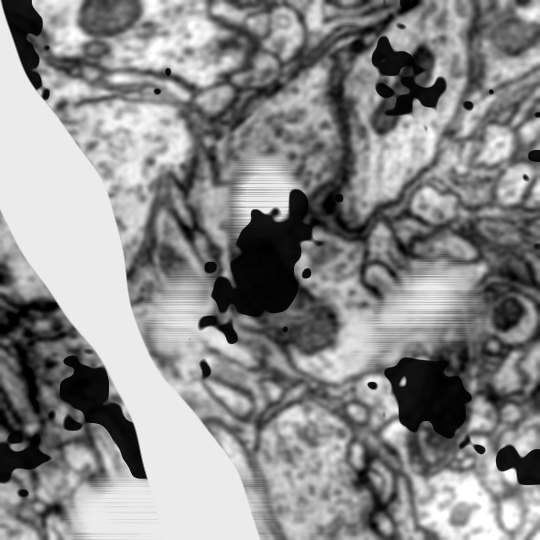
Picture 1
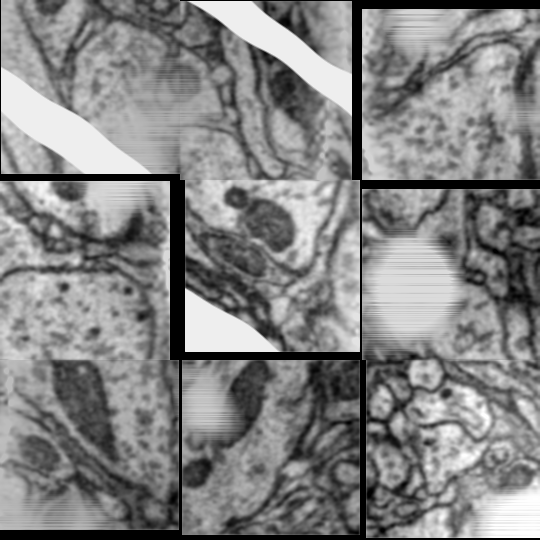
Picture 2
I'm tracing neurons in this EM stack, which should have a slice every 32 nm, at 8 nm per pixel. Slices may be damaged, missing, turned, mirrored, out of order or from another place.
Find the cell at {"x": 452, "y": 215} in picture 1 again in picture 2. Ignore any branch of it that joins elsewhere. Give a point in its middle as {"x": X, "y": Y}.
{"x": 424, "y": 372}

